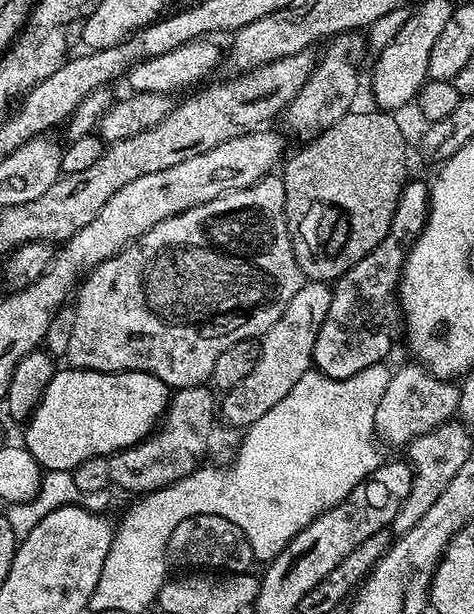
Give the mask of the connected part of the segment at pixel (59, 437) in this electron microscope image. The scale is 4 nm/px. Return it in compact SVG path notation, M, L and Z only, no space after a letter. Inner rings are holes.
M62 367L54 371L37 409L28 418L23 446L45 472L72 472L96 456L110 457L144 440L165 414L171 389L146 372L96 372L86 368Z

